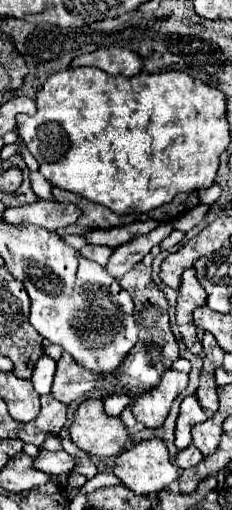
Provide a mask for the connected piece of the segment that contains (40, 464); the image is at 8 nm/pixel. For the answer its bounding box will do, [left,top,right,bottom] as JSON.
[34,450,76,474]

